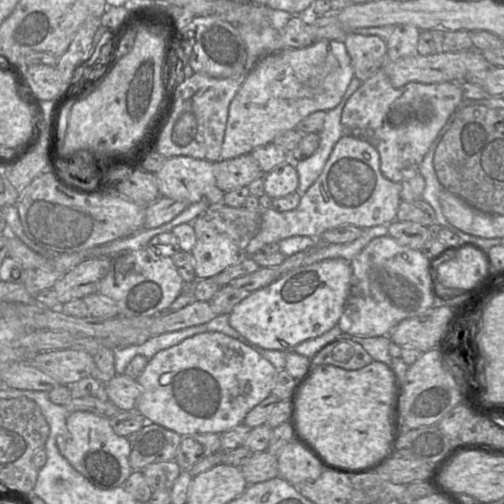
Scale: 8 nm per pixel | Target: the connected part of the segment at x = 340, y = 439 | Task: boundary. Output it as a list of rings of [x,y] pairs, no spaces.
[[[373,360],[356,370],[334,365],[319,365],[309,373],[294,401],[294,422],[299,436],[312,444],[332,464],[349,468],[367,466],[382,457],[390,441],[389,411],[396,384],[394,371],[386,364]]]

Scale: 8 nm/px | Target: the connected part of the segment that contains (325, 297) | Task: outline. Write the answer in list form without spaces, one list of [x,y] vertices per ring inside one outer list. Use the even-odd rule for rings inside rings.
[[[343,258],[325,259],[295,268],[236,304],[228,315],[229,324],[250,344],[284,352],[337,325],[351,285],[351,263]]]

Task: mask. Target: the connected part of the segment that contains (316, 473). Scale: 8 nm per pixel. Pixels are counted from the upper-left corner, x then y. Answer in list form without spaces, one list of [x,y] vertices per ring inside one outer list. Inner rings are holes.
[[[295,441],[287,443],[278,455],[279,476],[293,485],[316,480],[325,470]]]

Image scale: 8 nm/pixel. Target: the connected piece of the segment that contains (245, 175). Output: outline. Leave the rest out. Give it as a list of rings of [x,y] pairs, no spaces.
[[[251,154],[214,162],[214,175],[219,189],[228,192],[248,185],[264,176]]]

